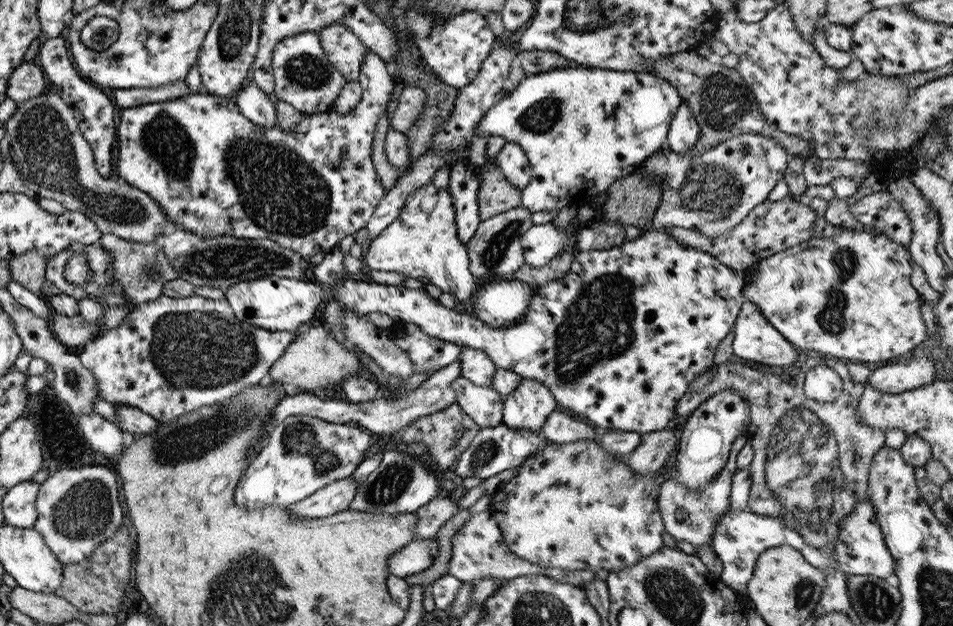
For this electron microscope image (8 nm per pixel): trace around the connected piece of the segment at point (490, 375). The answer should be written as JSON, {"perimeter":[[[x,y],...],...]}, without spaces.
{"perimeter":[[[462,346],[457,360],[462,362],[462,377],[478,386],[492,385],[497,367],[486,353],[469,346]]]}

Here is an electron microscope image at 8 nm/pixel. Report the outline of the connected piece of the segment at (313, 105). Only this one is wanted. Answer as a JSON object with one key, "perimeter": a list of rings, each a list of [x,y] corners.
{"perimeter":[[[306,31],[282,37],[272,51],[274,90],[279,100],[284,100],[301,111],[302,115],[335,110],[335,100],[347,81],[333,66],[322,49],[320,33]]]}

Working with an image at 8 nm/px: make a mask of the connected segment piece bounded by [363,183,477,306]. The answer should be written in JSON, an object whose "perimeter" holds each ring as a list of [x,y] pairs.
{"perimeter":[[[426,183],[414,189],[408,193],[396,221],[365,247],[363,262],[366,269],[398,272],[416,279],[426,276],[443,293],[456,296],[456,304],[464,306],[472,302],[477,292],[476,278],[469,269],[467,248],[458,238],[455,213],[454,197],[448,187],[438,189],[434,183]]]}

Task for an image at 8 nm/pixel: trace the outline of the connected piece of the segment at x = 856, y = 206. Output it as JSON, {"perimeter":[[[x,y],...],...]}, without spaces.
{"perimeter":[[[890,190],[870,193],[849,205],[850,214],[866,228],[884,232],[894,242],[908,246],[912,238],[912,224],[902,210],[900,200]]]}

